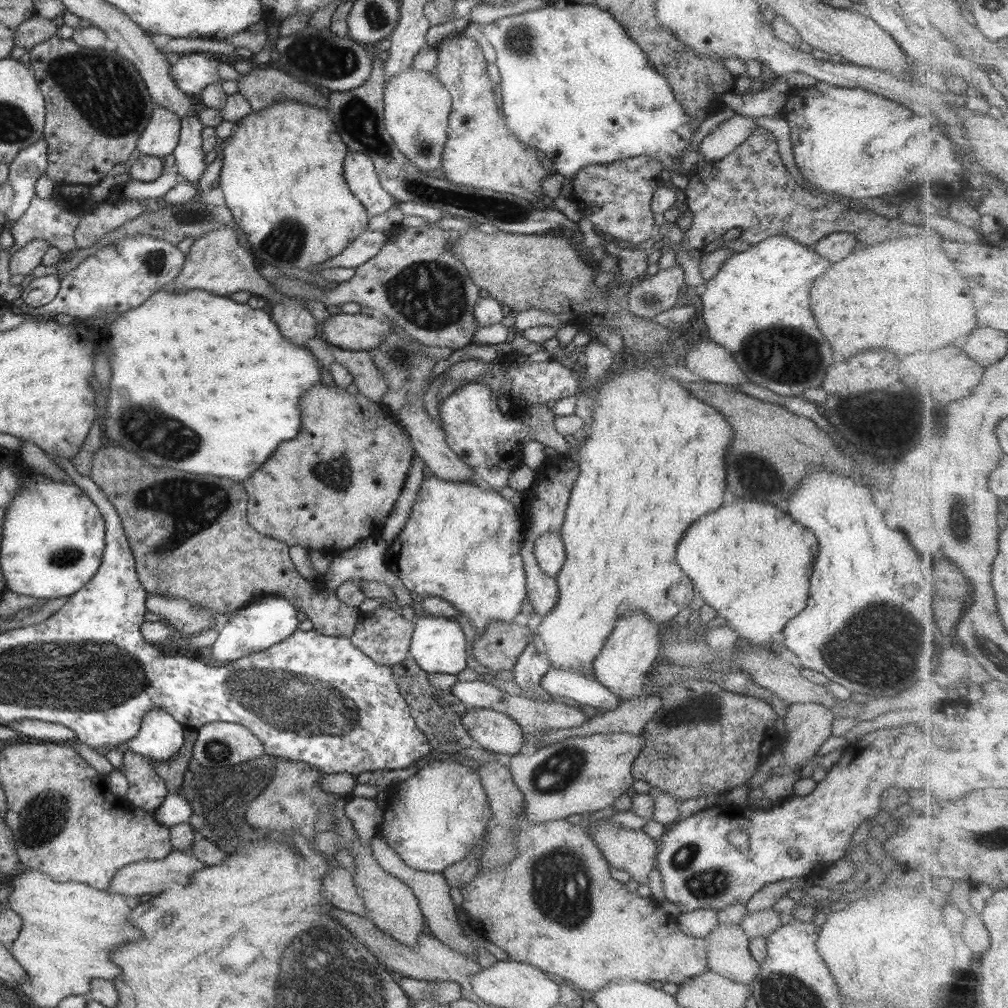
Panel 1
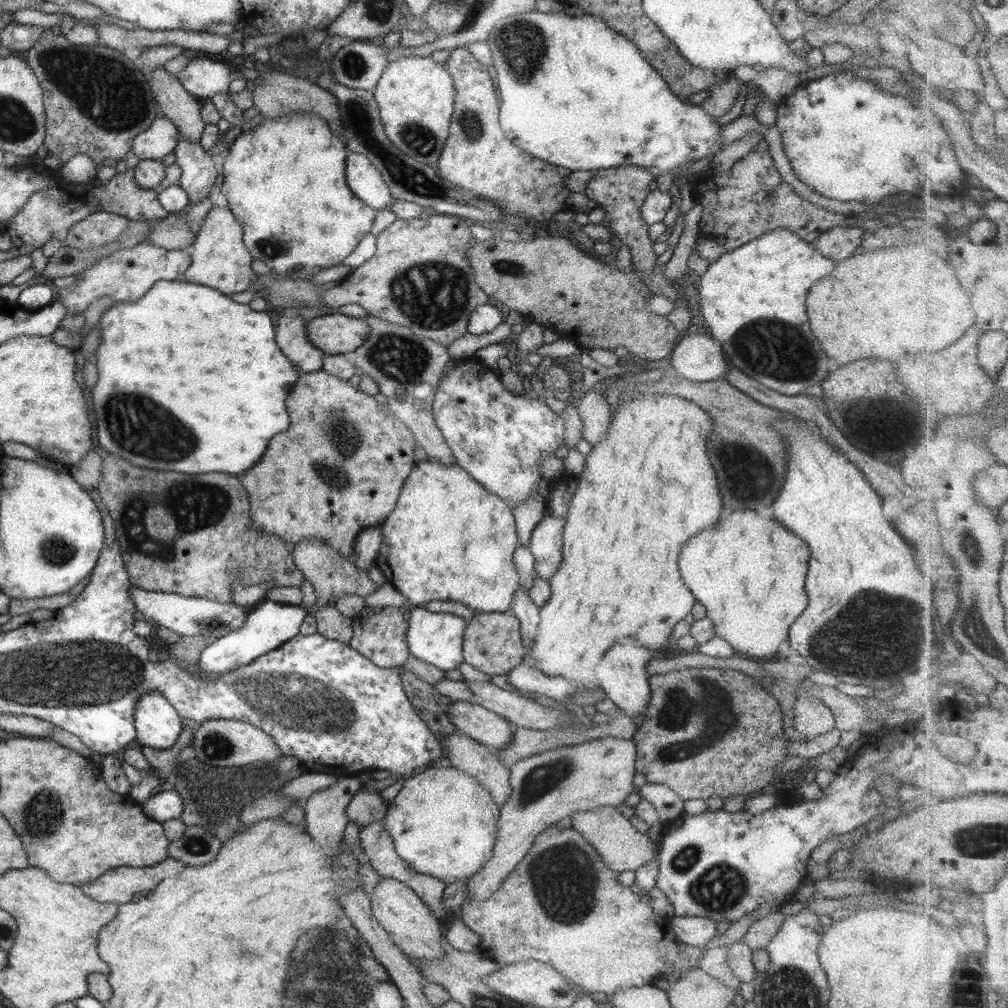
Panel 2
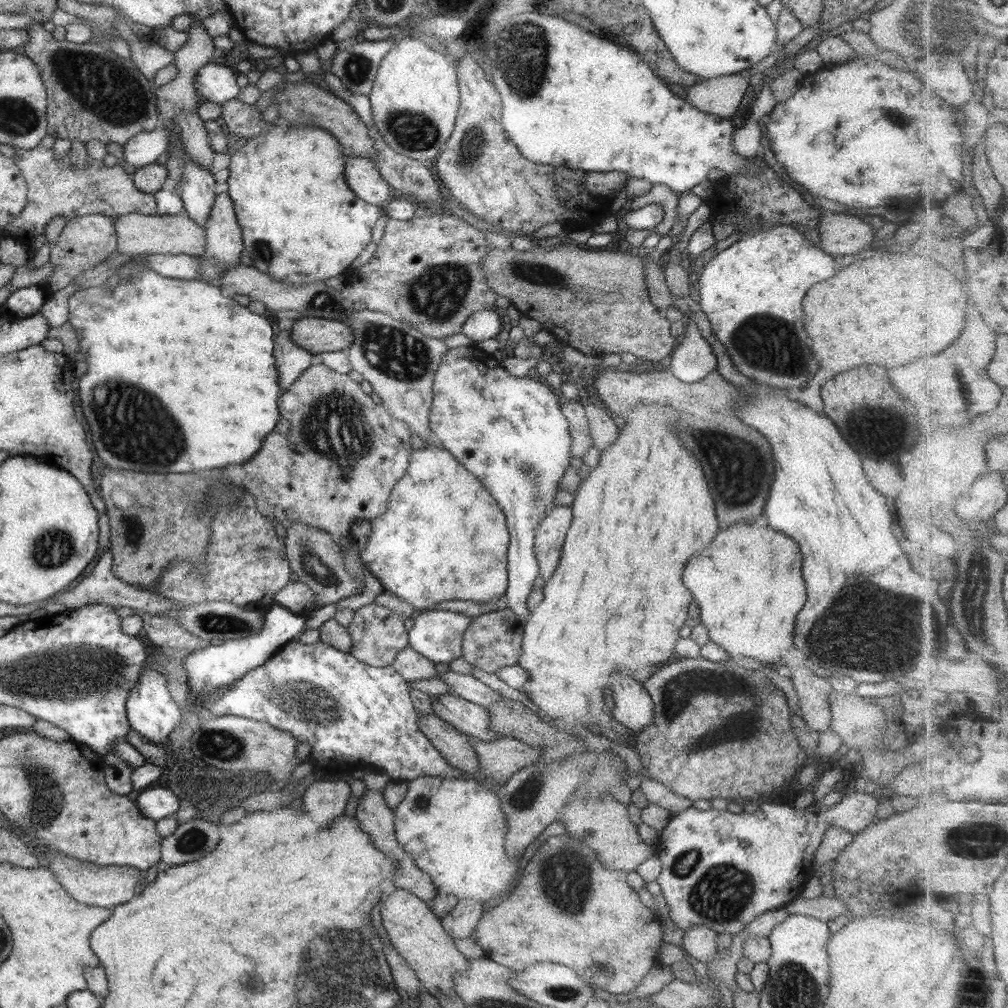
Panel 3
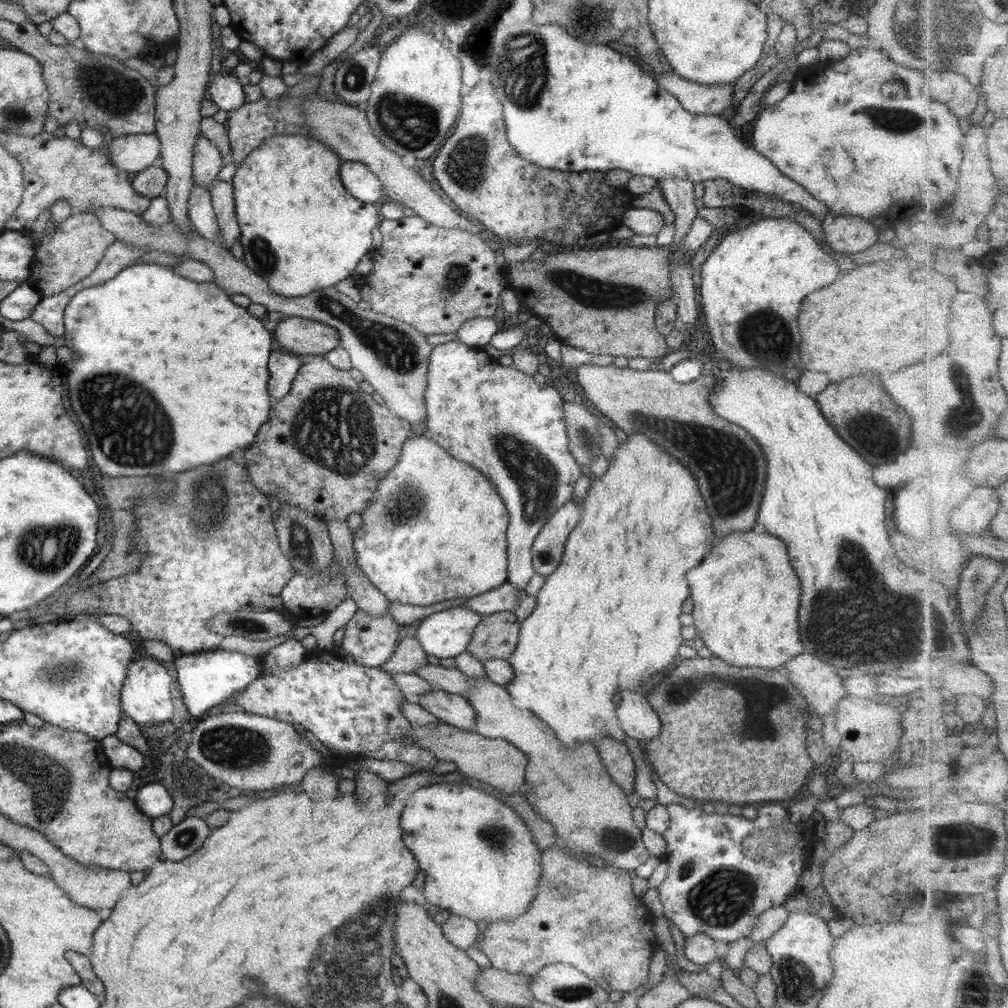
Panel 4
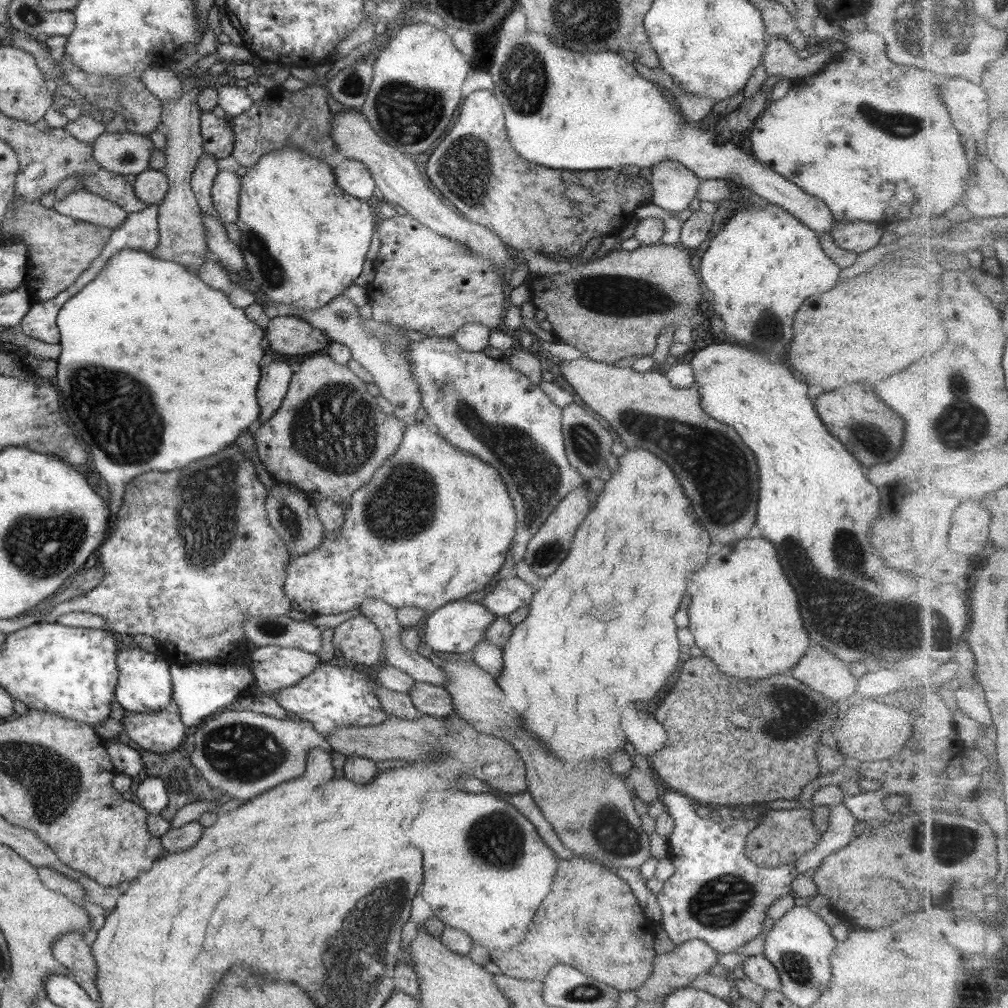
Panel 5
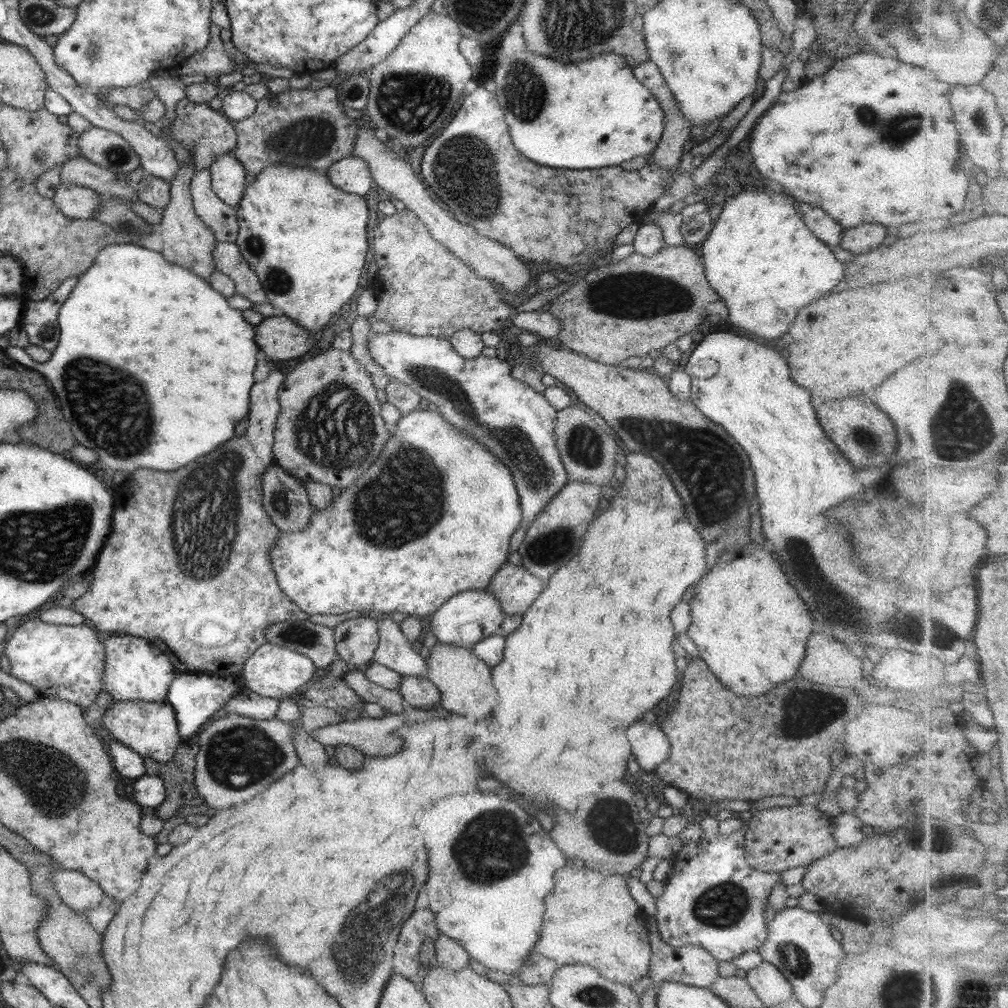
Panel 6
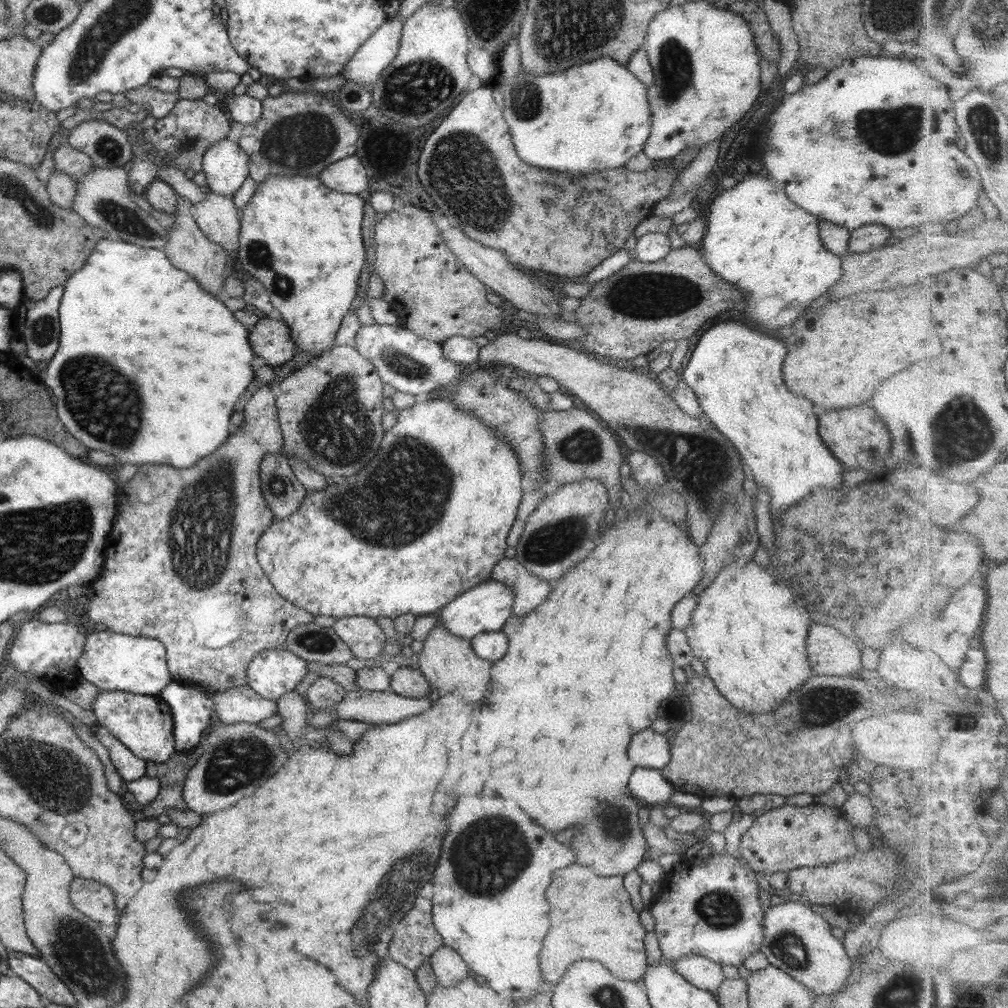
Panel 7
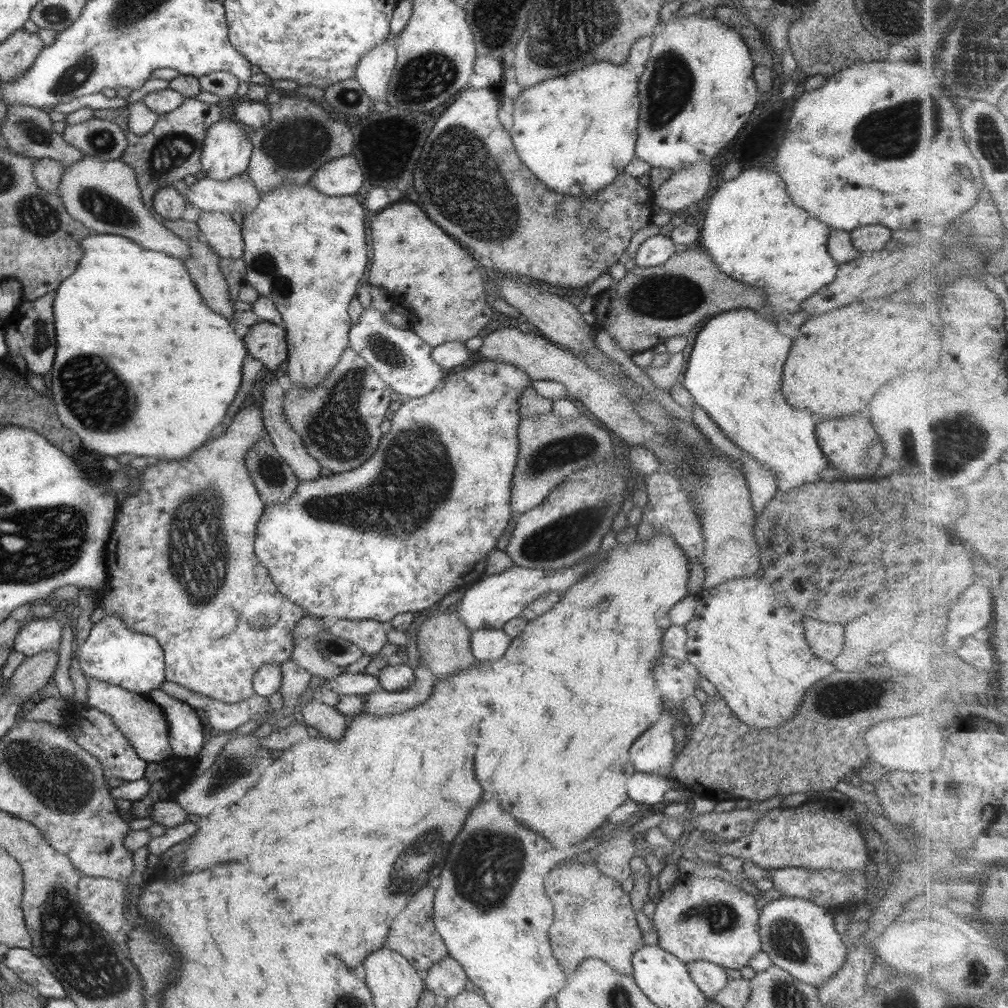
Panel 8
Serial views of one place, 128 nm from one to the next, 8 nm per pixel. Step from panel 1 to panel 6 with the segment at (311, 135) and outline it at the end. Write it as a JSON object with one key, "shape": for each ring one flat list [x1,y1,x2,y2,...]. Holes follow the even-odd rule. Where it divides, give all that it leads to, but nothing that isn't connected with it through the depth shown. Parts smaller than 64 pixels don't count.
{"shape":[[272,164,257,174,253,183,244,187,235,212,238,233,234,244,257,275,267,302,272,308,279,308,281,314,297,326,318,335,323,327,330,325,331,316,339,315,341,309,350,303,359,286,359,274,367,252,365,200,335,188,325,174,310,168]]}

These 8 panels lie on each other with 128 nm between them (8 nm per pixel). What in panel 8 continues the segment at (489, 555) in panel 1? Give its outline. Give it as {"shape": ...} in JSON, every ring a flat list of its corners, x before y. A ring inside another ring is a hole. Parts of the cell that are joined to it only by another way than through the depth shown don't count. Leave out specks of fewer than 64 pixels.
{"shape":[[495,360,479,362,446,374,442,386,433,389,428,395,403,399,401,406,392,415,389,431,382,435,375,452,363,464,353,470,329,476,319,475,315,480,298,480,293,492,282,503,264,505,255,525,254,553,259,564,267,570,277,591,290,603,301,607,305,614,319,619,335,616,339,620,375,620,388,624,396,614,419,612,437,603,444,595,477,583,485,575,487,553,496,548,497,538,512,524,508,500,518,453,518,402,522,390,530,386,531,382,526,372]]}

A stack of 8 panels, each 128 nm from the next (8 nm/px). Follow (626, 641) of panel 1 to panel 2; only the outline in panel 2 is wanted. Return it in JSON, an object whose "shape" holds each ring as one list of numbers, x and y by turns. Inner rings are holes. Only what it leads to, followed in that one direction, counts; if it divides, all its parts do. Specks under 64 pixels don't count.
{"shape":[[623,642,621,646,613,646,607,656,603,656,601,664,597,664,595,678,598,686,605,693,605,697,627,716,641,717,650,700,648,674,645,672,645,662,652,658,652,654,645,650,637,650,631,642],[621,648,621,650,619,650]]}

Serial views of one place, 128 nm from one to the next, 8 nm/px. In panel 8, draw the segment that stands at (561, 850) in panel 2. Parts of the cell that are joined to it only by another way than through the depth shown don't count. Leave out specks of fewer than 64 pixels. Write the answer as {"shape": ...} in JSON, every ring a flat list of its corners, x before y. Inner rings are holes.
{"shape":[[565,862,561,866,555,866,549,871,549,874,545,875,543,886,547,898,553,904,553,928,549,928,548,934,551,950,562,968,567,972,572,972,582,960,596,958,606,962,620,975,631,976,632,954,640,949,644,942,630,905,630,896,621,890,620,884,616,880,602,875,593,863]]}

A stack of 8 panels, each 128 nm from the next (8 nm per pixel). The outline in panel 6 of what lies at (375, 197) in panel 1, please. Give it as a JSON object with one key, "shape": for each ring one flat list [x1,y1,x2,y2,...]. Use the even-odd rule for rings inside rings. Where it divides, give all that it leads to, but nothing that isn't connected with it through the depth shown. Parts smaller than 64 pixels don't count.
{"shape":[[353,155,334,162,325,175,335,188,357,196,363,196,373,182,367,163]]}

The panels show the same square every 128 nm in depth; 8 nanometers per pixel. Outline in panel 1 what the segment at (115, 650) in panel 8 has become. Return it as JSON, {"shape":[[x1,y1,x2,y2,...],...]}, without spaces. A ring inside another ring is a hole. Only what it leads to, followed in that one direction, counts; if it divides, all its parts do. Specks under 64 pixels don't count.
{"shape":[[159,707,149,709,141,717,138,733,125,743,128,750,143,758,162,761,171,758,183,744,184,728]]}

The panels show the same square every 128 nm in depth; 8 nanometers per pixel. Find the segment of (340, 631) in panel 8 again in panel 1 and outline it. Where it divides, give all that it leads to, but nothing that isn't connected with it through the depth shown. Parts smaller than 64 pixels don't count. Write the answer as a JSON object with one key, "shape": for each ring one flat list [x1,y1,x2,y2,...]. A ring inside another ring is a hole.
{"shape":[[383,604,381,607,374,608,371,612,359,614,355,630,350,636,350,643,373,662,388,667,395,666,408,655,413,625,413,622,395,614,392,607]]}

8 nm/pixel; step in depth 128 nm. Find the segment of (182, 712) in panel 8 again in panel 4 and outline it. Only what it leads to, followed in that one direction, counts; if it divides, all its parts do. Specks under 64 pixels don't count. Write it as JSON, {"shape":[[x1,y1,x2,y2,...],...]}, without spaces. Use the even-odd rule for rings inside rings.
{"shape":[[213,648,193,654,185,654,173,660,175,680,181,693,181,702,187,712,198,720,203,712,214,709,231,698,235,692,247,688,261,673,259,656]]}

